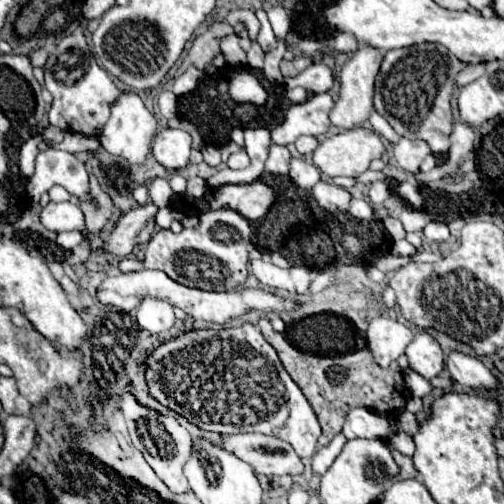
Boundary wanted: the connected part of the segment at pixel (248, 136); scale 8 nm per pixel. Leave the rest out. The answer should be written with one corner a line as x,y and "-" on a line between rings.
246,128
244,130
244,148
250,156
248,170
232,172
232,176
212,176
208,180
210,186
224,186
224,184
250,184
252,180
258,180
258,176
264,172
264,162
268,158
270,148
270,132
266,128

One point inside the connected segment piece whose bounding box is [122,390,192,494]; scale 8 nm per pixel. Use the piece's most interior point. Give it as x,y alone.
166,446

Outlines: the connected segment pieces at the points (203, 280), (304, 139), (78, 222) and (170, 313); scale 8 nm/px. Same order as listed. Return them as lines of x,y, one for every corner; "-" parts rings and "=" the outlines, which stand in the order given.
208,208
200,214
200,224
194,228
184,228
180,234
172,230
156,232
146,244
144,266
150,270
162,270
178,284
188,284
188,288
208,288
208,292
228,292
228,288
242,288
248,280
248,244
250,244
250,224
238,212
230,208
=
300,136
298,140
296,140
296,150
300,152
300,154
312,154
314,152
314,148
316,148
316,144
318,144
318,138
316,136
=
48,202
42,208
42,224
54,232
82,230
84,216
76,202
=
144,298
136,310
136,320
140,328
148,332
164,332
174,326
174,308
162,300

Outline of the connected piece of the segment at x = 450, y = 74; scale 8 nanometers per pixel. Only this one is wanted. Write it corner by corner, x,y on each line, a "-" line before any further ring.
418,44
400,50
390,50
384,56
376,78
374,108
390,122
404,138
420,138
428,142
434,154
444,154
450,148
450,132
454,128
450,96
454,78
466,64
460,62
448,48
440,44

